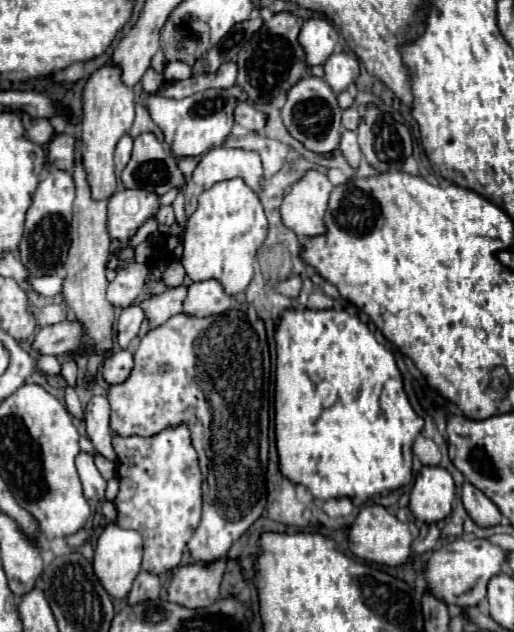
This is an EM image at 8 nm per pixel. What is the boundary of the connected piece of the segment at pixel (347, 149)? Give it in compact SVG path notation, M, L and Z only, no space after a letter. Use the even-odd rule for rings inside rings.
M343 129L341 133L341 145L339 145L343 157L347 159L347 163L357 169L361 165L361 151L359 151L359 145L357 145L357 133L355 131L347 131Z

